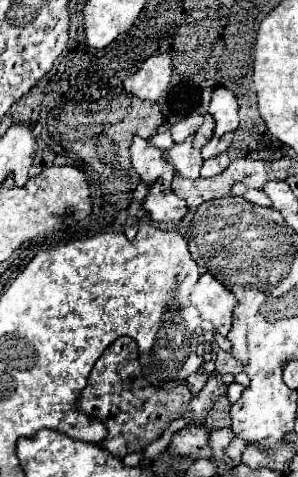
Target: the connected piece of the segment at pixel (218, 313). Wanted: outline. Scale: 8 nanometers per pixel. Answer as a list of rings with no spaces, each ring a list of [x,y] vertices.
[[[205,273],[195,285],[193,301],[201,311],[201,317],[211,321],[221,335],[227,335],[231,329],[233,309],[237,307],[237,297],[213,275]]]

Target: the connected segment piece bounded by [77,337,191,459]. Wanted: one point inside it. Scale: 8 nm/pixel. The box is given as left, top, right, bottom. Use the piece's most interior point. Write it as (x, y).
(135, 413)

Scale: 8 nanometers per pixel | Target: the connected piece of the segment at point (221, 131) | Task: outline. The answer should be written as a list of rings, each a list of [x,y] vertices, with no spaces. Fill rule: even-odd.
[[[215,89],[211,105],[209,105],[209,113],[215,119],[215,135],[225,135],[227,131],[235,131],[239,127],[239,105],[237,105],[237,97],[229,91],[229,89]]]

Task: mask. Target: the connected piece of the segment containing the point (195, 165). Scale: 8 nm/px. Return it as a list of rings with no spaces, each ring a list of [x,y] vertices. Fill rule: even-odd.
[[[189,137],[185,143],[173,145],[165,153],[165,157],[167,157],[167,161],[171,161],[175,165],[177,173],[181,177],[187,177],[187,179],[197,179],[199,177],[203,157],[201,157],[201,151],[193,147],[193,137]]]

